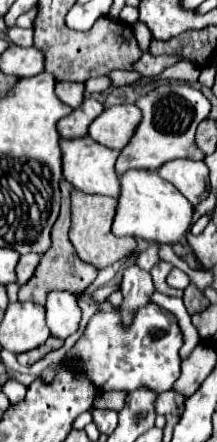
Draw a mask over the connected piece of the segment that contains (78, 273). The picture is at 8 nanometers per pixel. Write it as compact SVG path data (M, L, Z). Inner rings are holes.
M63 179L61 181L61 211L59 211L59 217L57 217L57 221L55 221L55 225L53 225L53 229L51 229L51 247L43 253L43 257L41 257L41 263L39 263L39 267L35 269L35 275L27 281L27 285L25 287L21 287L19 289L19 299L21 301L35 301L35 303L45 303L45 299L47 299L47 293L51 293L51 291L61 291L61 289L65 289L65 285L77 285L77 293L83 293L91 283L93 283L93 279L97 277L97 269L93 269L91 265L85 265L79 257L77 257L77 253L75 253L75 249L73 249L73 245L71 245L71 241L69 241L69 205L71 205L71 191L73 191L73 185L67 181L67 179Z

